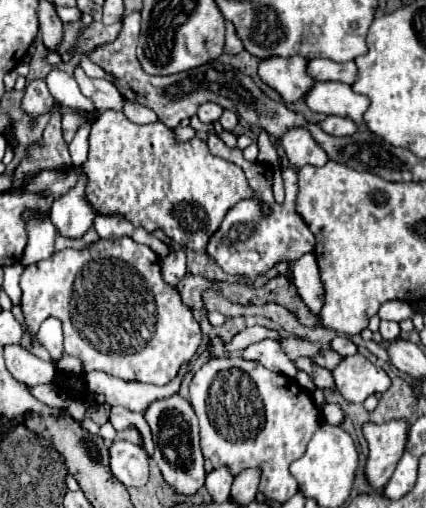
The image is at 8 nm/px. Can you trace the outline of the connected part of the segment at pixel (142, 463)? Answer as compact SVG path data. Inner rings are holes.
M117 441L111 445L111 471L125 487L143 487L149 479L149 461L141 445Z

